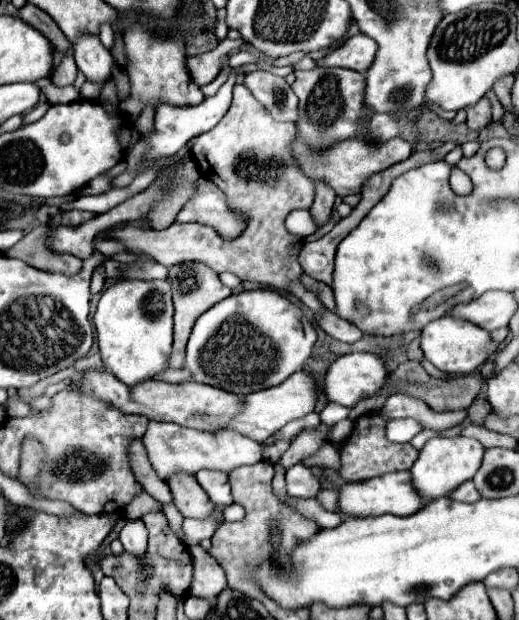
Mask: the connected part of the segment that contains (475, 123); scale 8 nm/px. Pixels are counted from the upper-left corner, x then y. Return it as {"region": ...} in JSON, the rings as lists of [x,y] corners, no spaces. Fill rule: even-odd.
{"region":[[[481,98],[477,104],[467,106],[467,126],[473,132],[481,132],[489,120],[491,120],[491,100],[489,98]]]}

